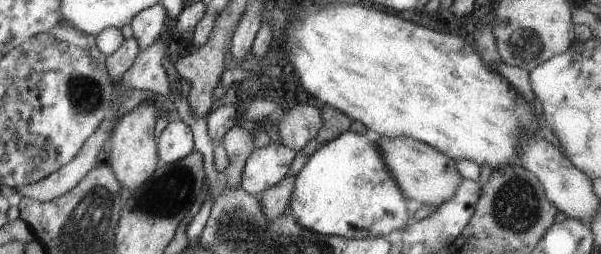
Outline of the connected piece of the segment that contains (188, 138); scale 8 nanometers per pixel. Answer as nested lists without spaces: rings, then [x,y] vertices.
[[[181,120],[167,123],[161,135],[156,139],[158,164],[169,164],[178,161],[194,151],[192,133]]]

